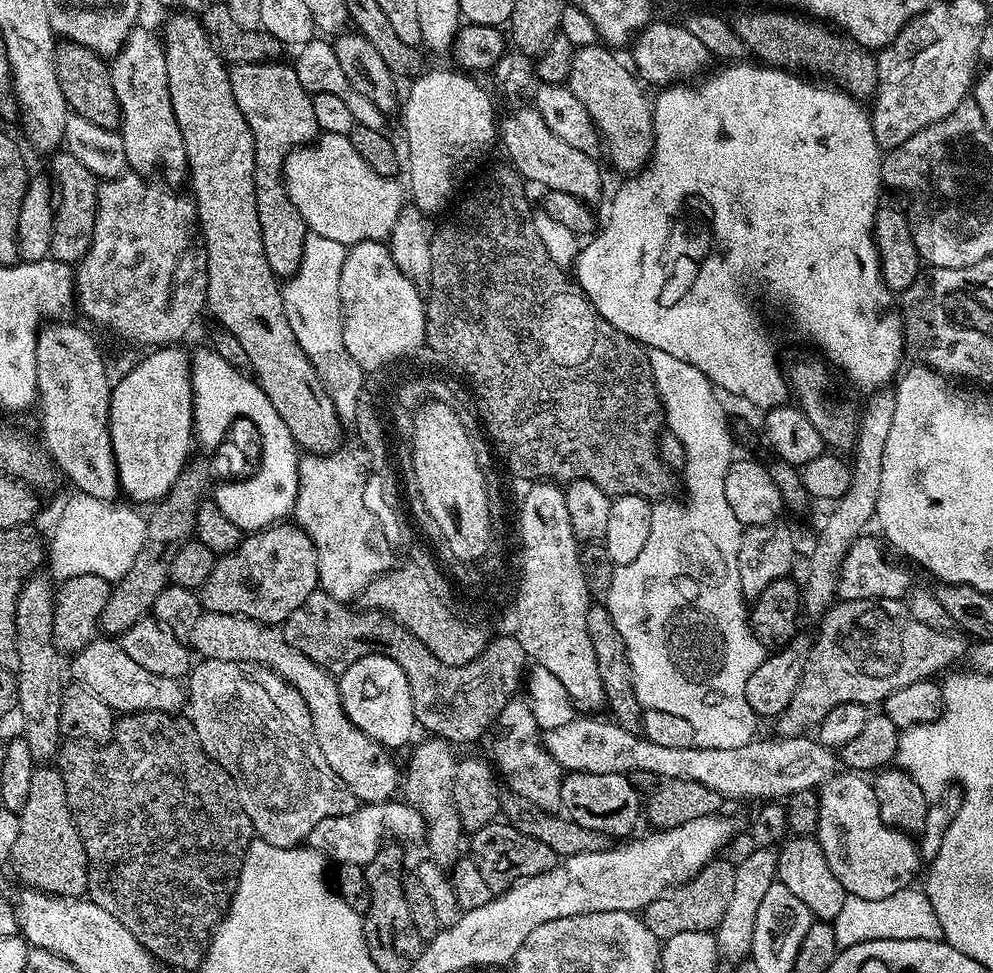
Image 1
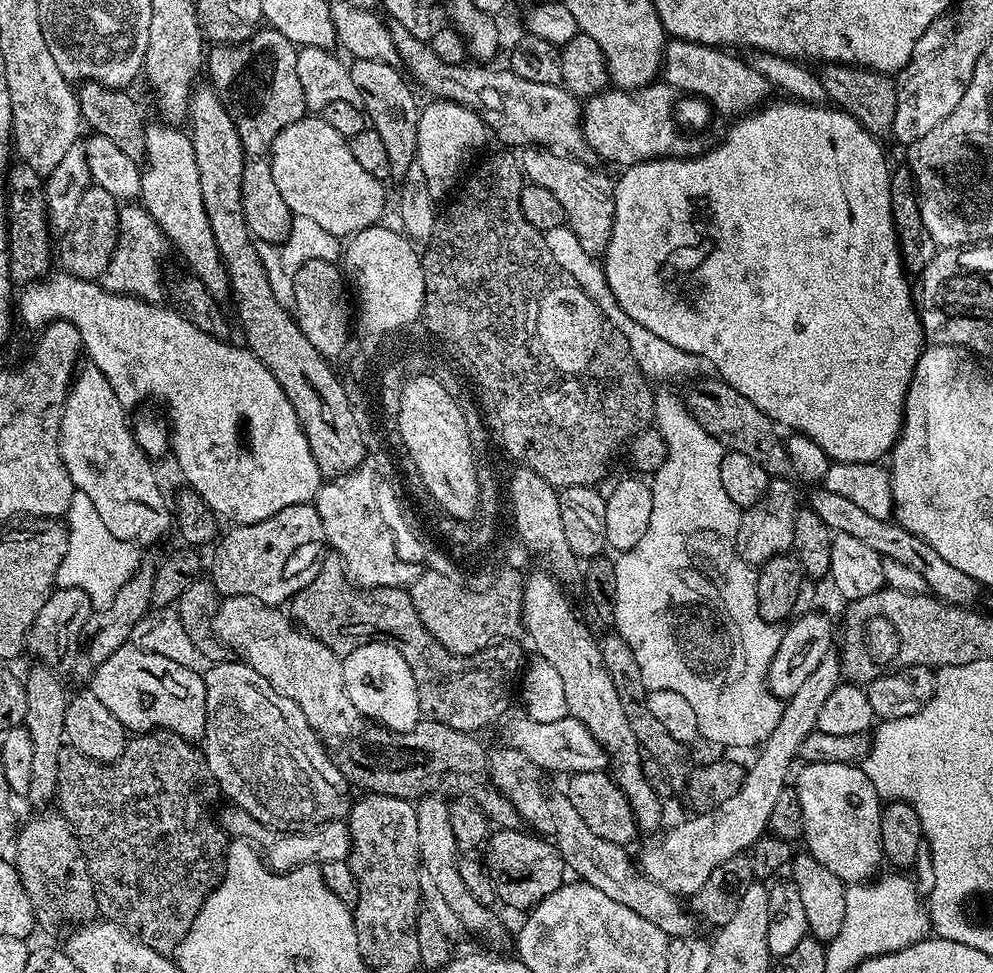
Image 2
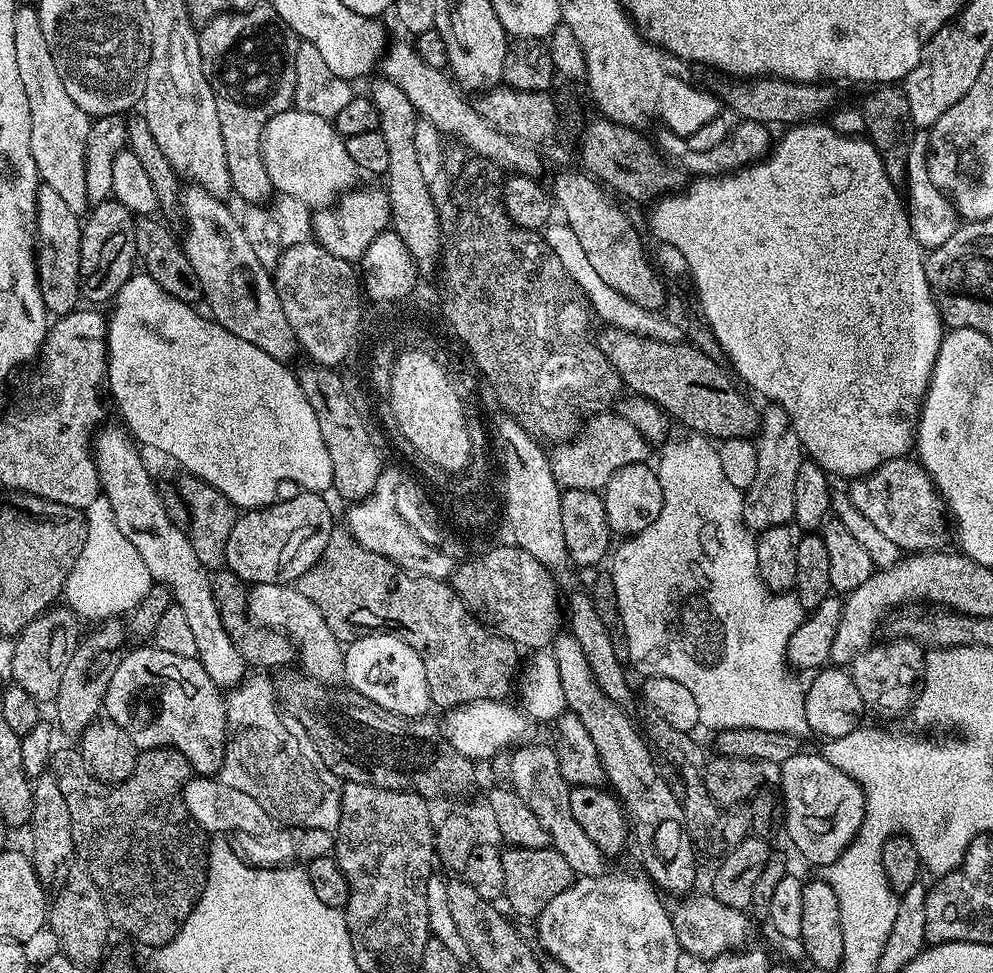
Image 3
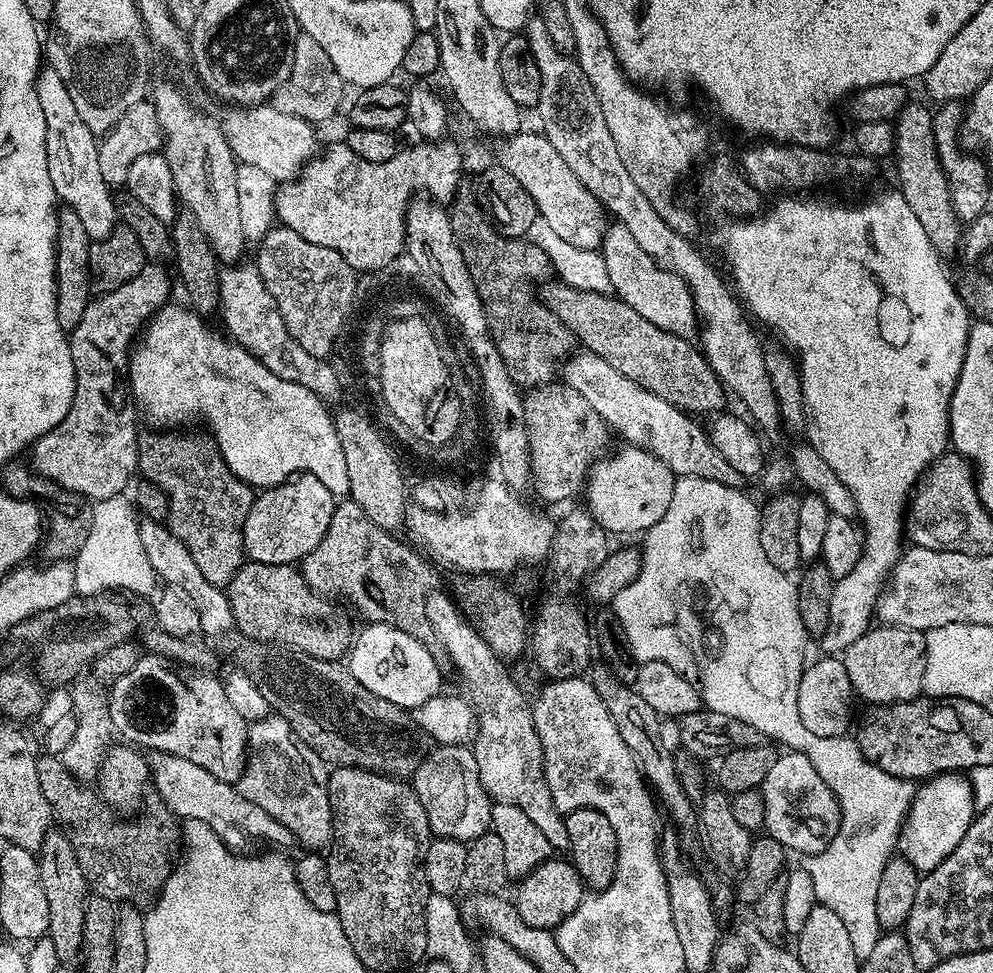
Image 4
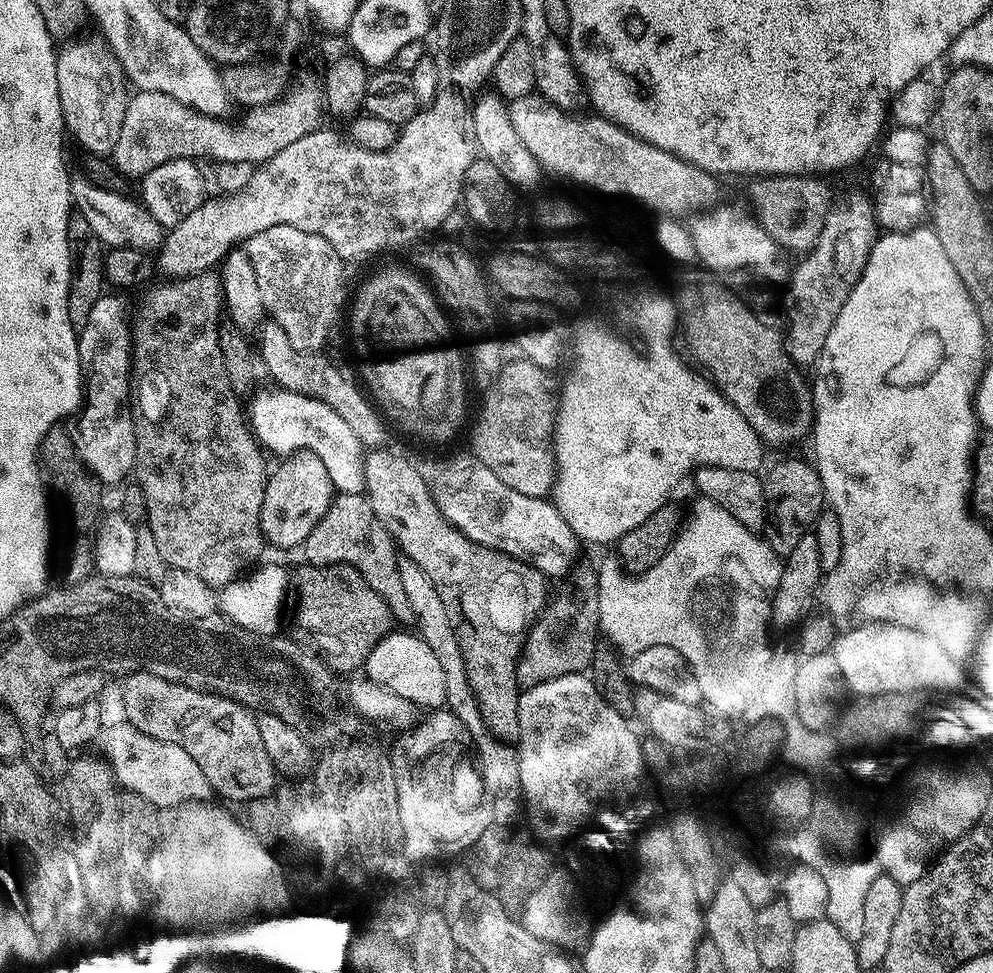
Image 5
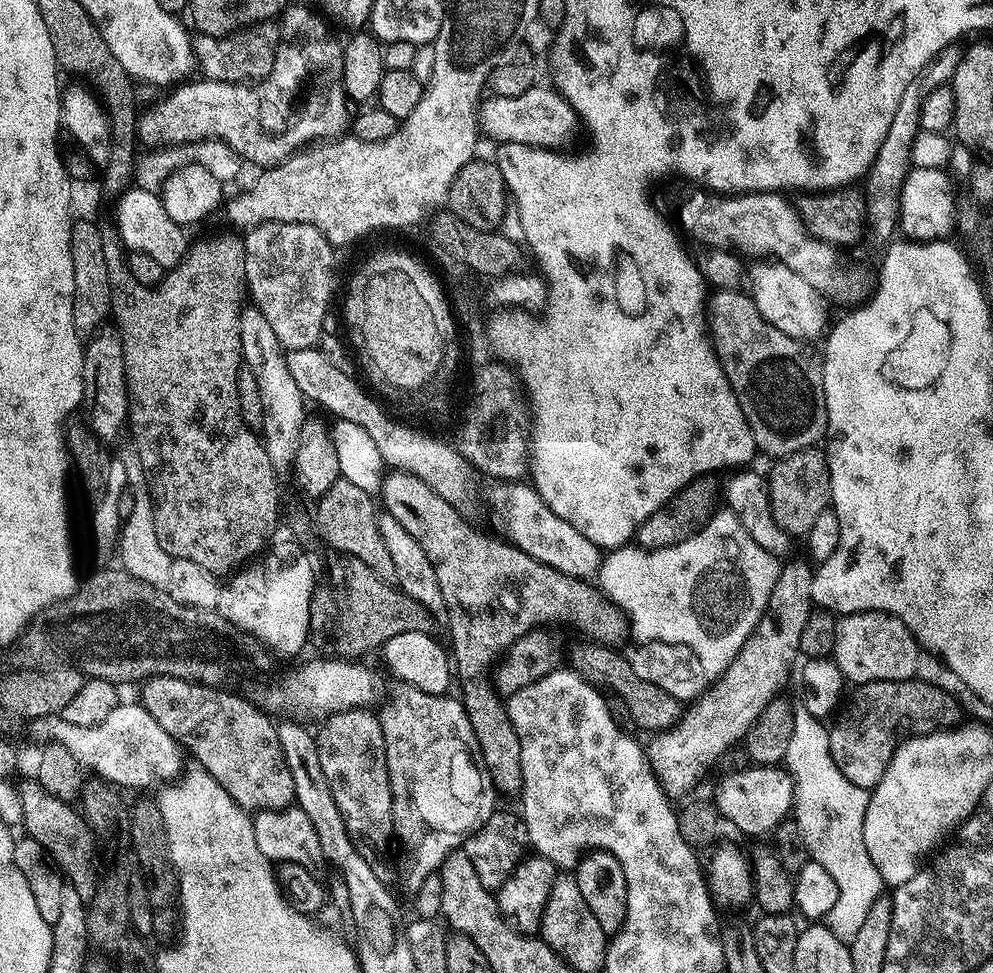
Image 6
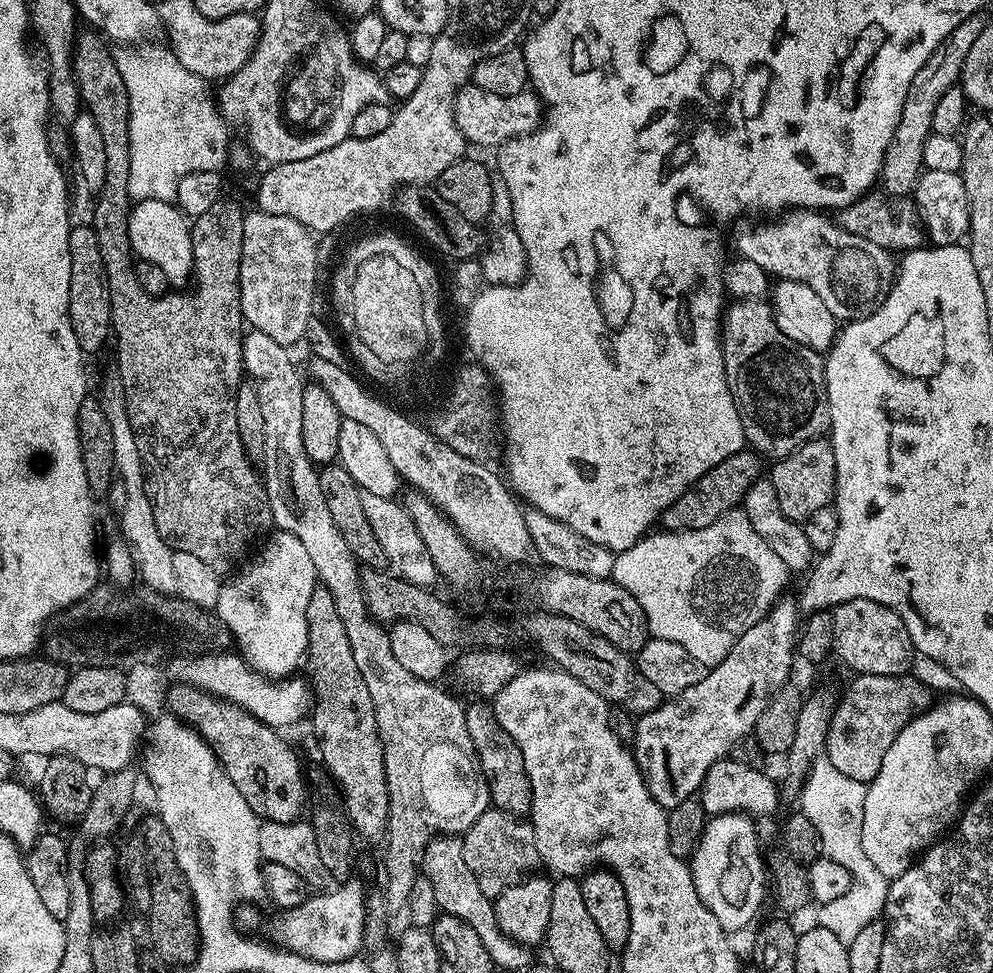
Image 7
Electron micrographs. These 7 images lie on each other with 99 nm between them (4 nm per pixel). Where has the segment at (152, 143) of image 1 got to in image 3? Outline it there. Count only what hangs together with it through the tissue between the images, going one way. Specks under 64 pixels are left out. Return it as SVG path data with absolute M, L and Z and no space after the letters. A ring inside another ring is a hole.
M195 186L185 187L180 198L183 219L188 219L184 236L182 232L184 253L190 258L190 266L194 266L194 274L198 274L203 303L208 303L211 319L230 330L230 334L254 342L270 358L291 361L298 345L290 322L286 322L286 310L282 310L275 279L254 254L241 221L232 217L224 203L223 199Z

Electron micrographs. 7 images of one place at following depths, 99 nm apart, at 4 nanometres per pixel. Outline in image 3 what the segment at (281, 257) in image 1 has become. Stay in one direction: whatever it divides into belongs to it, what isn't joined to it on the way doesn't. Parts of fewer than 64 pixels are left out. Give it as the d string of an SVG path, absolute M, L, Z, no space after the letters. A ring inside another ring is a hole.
M257 2L253 8L247 8L244 12L225 10L210 23L203 25L199 34L202 70L206 74L206 82L210 82L210 90L214 90L216 95L218 122L222 126L232 192L244 200L249 200L249 205L263 205L263 200L268 202L273 199L274 189L262 158L262 138L270 118L293 107L296 55L301 41L296 33L291 32L282 22L274 6L266 2Z

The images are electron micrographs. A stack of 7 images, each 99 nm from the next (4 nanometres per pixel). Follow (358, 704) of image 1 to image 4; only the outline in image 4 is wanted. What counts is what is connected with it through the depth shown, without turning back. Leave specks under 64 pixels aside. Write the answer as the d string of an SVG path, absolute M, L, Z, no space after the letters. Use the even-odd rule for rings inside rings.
M372 622L367 626L369 628L361 632L359 629L347 653L346 667L370 694L378 694L378 698L394 702L405 710L422 706L422 702L430 702L430 698L441 695L440 668L420 636L411 636L393 624L383 622Z

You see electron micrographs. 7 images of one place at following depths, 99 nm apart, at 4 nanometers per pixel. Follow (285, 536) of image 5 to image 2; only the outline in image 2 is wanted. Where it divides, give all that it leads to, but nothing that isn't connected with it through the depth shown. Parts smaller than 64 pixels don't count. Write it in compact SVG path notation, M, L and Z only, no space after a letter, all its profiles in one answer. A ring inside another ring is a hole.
M312 502L286 506L262 522L229 529L215 545L210 573L212 585L224 598L246 595L266 605L287 605L316 576L316 567L326 552L322 518Z

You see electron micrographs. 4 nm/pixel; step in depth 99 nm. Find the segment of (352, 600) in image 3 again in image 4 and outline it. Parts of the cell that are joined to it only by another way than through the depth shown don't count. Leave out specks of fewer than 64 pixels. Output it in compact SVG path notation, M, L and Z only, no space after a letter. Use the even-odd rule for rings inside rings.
M351 498L341 499L322 542L304 556L302 571L308 585L321 596L345 596L360 607L362 615L369 616L369 621L393 624L411 636L420 636L428 628L426 598L441 587L440 576L411 543L403 544L392 536L395 535L387 528L379 528Z

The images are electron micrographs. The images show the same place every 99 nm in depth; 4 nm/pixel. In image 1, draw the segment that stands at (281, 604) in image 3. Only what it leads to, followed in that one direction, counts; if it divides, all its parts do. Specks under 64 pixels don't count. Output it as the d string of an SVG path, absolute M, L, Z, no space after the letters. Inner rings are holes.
M203 611L194 622L188 642L191 649L203 659L260 664L294 686L310 710L311 728L326 762L359 803L383 803L397 793L400 786L400 769L398 770L390 758L391 753L376 740L362 734L350 722L342 706L339 683L335 675L290 647L281 631L242 615Z

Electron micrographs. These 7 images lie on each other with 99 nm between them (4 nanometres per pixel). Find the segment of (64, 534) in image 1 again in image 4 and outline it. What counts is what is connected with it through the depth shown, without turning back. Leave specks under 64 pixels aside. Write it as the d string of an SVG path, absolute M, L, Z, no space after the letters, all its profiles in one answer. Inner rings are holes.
M127 495L95 501L90 522L90 535L82 550L74 558L75 591L81 596L100 596L103 592L123 592L137 598L147 597L147 592L157 591L158 577L146 558L142 546L140 520L137 509Z

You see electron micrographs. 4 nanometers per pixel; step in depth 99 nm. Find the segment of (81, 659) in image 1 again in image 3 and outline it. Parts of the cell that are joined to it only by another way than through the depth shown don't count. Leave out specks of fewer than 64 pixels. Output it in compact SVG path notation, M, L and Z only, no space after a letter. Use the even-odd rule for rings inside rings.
M147 647L136 648L133 652L128 650L121 655L104 699L103 711L107 719L122 726L137 749L173 748L186 757L193 773L215 777L222 766L224 744L228 741L228 719L221 689L217 688L195 656L170 654L170 650Z

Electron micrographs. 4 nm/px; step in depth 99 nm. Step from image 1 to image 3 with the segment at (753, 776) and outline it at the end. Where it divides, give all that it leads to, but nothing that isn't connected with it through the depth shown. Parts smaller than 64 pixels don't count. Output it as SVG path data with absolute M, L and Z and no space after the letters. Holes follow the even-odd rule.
M479 700L457 708L449 708L443 713L444 736L450 742L450 746L458 750L458 754L473 762L488 760L496 755L499 757L513 746L527 744L533 739L533 721L529 720L519 707L511 708L510 705L511 703L502 700Z

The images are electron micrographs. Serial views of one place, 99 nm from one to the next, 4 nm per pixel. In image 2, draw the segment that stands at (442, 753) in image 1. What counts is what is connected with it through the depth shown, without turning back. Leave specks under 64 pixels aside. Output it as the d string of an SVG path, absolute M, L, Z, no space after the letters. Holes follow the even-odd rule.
M439 794L425 796L416 804L416 813L418 814L418 850L423 875L429 876L434 881L434 887L441 892L442 898L446 898L450 910L454 910L454 918L458 918L467 931L468 928L472 932L490 931L493 909L489 905L478 902L478 898L470 894L466 882L462 882L461 853L456 847L454 826L450 826L449 801Z

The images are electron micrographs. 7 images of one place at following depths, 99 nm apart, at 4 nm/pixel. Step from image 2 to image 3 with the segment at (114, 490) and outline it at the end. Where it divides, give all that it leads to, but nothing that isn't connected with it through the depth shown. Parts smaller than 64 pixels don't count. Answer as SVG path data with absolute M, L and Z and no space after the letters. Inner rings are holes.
M120 426L103 428L99 429L94 440L96 469L100 475L103 499L108 500L110 510L114 510L118 530L122 530L130 546L142 554L142 562L146 562L146 570L150 570L153 581L165 584L172 591L173 601L182 614L186 614L190 631L194 634L194 643L198 645L195 657L206 674L210 674L217 688L231 690L243 684L246 665L242 654L226 634L226 626L222 626L209 569L198 562L198 554L194 554L187 531L170 522L166 509L162 507L157 481L152 481L147 466L140 461L141 449L131 435Z

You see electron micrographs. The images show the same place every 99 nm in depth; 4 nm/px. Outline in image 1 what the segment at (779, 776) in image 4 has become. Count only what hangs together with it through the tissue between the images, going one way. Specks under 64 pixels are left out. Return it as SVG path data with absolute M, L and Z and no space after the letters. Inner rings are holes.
M837 773L820 786L818 798L816 837L826 854L827 865L847 895L866 901L881 901L914 882L912 880L922 866L919 847L907 833L882 822L872 785L863 775Z

